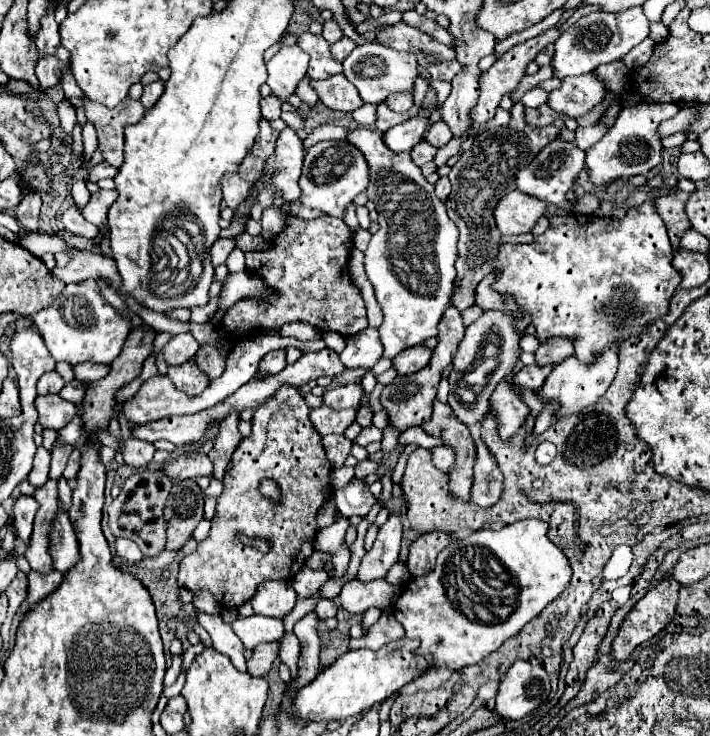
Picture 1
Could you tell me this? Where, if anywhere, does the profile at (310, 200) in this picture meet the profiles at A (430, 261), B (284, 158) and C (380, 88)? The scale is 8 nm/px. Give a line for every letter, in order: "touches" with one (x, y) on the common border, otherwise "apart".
A: touches (364, 159)
B: touches (300, 174)
C: apart

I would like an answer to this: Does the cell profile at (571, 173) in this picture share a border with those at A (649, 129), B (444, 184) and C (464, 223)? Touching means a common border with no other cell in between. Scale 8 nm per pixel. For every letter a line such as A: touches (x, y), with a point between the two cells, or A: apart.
A: touches (584, 159)
B: apart
C: touches (531, 161)

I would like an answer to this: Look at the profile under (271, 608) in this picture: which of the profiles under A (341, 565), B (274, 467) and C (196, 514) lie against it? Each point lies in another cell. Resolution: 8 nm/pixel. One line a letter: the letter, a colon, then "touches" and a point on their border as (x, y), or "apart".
A: apart
B: touches (267, 581)
C: apart

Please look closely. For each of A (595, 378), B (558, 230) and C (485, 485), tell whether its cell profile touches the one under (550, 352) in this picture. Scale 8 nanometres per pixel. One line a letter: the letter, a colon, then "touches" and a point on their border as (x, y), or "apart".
A: touches (564, 359)
B: touches (562, 336)
C: apart

